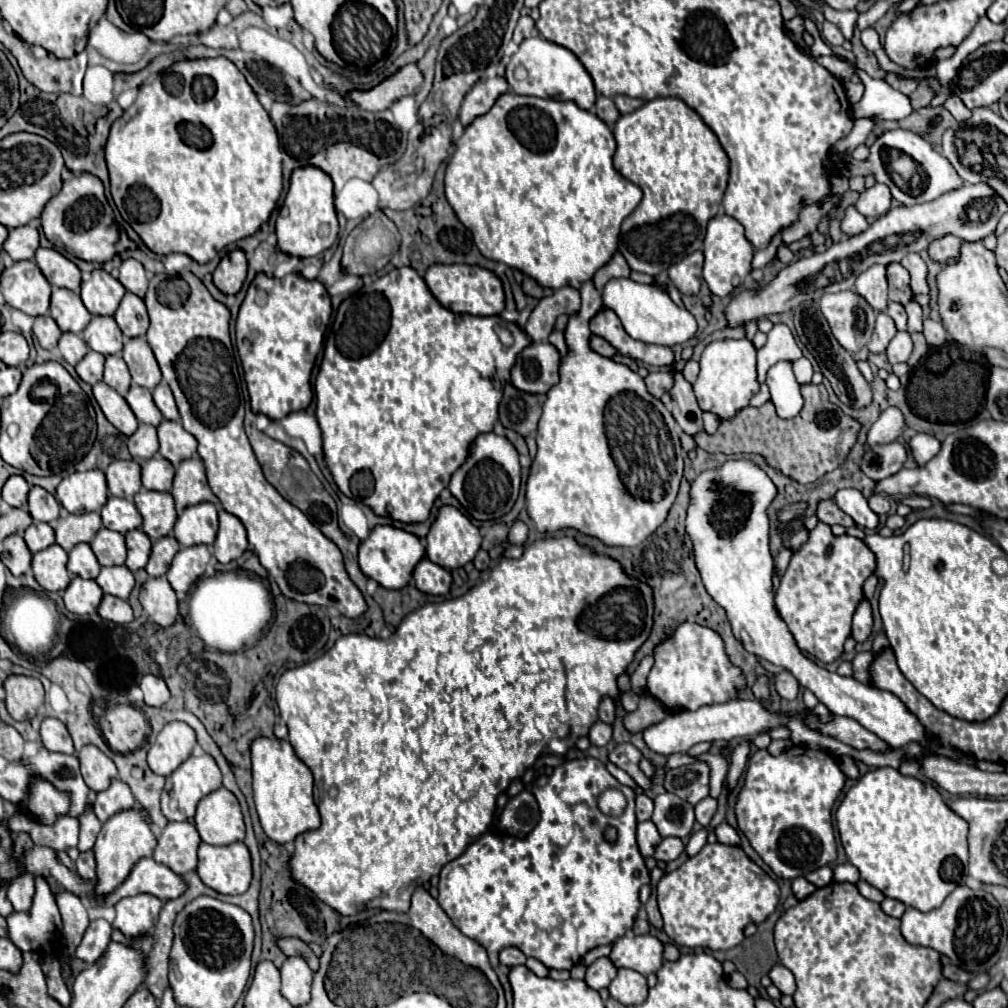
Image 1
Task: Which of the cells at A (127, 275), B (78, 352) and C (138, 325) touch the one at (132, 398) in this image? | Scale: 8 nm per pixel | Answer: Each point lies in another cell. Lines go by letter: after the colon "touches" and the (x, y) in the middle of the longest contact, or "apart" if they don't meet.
A: apart
B: apart
C: apart

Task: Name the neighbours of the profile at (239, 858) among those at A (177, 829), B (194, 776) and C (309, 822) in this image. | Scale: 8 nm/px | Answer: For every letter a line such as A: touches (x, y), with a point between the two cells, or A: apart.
A: touches (197, 855)
B: apart
C: apart

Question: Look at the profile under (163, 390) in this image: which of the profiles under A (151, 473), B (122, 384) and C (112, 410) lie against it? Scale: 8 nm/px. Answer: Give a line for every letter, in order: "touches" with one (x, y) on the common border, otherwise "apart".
A: apart
B: apart
C: apart

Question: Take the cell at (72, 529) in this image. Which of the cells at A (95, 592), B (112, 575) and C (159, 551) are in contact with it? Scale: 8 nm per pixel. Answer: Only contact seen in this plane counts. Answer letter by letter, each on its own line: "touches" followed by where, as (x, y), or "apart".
A: apart
B: apart
C: apart

